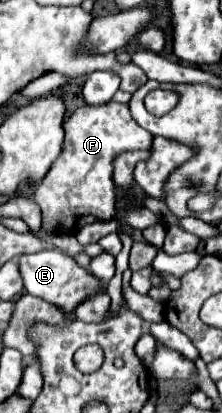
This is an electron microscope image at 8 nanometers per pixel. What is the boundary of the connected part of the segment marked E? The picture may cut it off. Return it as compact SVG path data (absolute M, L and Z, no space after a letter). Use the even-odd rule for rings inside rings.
M58 249L40 251L34 255L22 255L18 259L18 263L20 263L22 279L24 279L24 289L34 297L40 297L40 299L44 299L56 307L62 307L60 311L64 315L72 315L82 301L86 301L92 295L106 291L106 285L98 277L88 273L84 267L80 267L76 263L76 259L64 255Z

